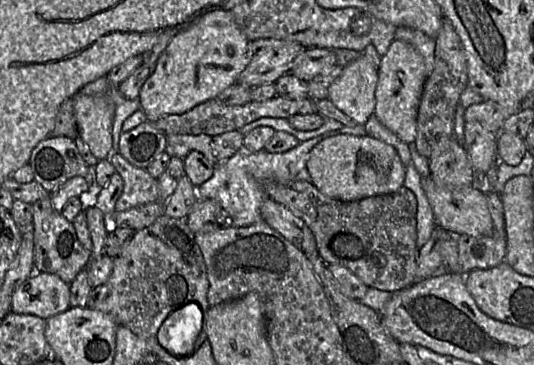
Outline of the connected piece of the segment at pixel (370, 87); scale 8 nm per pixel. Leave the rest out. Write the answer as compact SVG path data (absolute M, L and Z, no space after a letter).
M360 54L331 83L328 99L356 124L364 125L374 115L377 81L378 66Z

